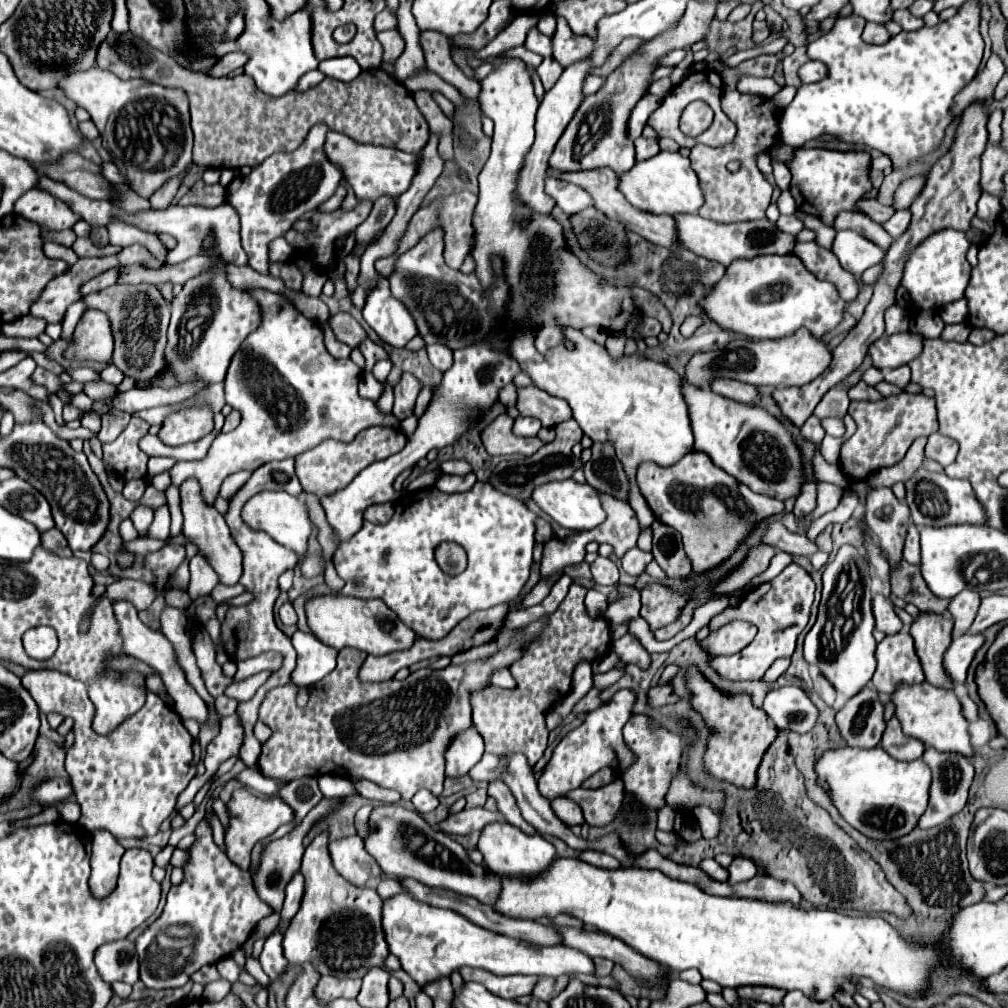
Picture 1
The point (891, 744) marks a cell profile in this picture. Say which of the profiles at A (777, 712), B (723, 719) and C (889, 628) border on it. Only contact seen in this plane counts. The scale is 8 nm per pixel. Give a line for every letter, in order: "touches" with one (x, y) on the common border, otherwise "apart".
A: apart
B: apart
C: apart

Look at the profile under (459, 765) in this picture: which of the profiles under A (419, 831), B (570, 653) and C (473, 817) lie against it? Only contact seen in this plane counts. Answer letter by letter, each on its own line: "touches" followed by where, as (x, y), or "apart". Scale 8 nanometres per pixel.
A: apart
B: touches (480, 735)
C: apart

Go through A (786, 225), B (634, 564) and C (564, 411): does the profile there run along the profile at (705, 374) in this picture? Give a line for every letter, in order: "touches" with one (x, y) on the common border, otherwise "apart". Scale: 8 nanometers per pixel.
A: apart
B: apart
C: apart

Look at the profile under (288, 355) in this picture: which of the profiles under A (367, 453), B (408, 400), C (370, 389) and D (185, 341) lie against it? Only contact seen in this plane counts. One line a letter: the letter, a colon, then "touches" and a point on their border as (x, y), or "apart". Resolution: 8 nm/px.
A: touches (347, 441)
B: touches (395, 417)
C: touches (361, 393)
D: touches (247, 335)

